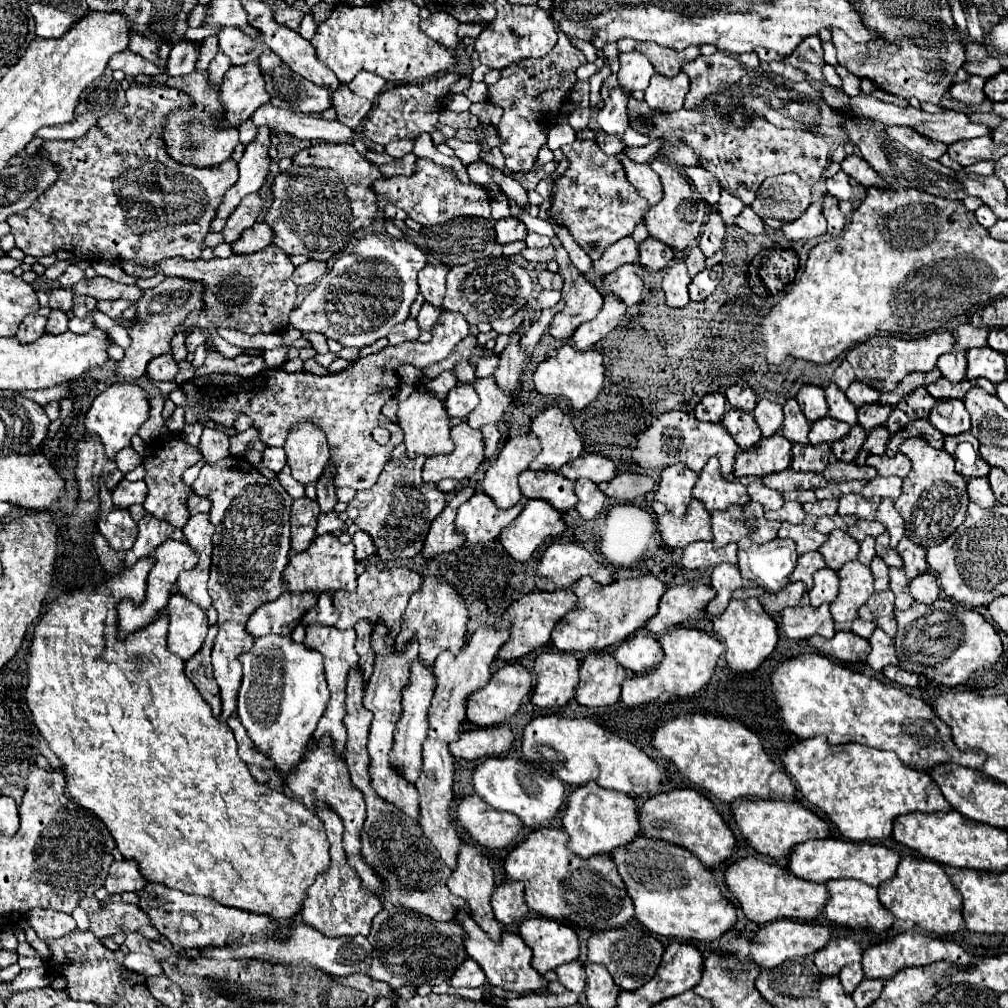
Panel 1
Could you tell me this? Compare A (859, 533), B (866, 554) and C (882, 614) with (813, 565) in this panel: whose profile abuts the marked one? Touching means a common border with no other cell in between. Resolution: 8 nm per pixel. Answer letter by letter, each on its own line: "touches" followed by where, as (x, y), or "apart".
A: apart
B: apart
C: apart

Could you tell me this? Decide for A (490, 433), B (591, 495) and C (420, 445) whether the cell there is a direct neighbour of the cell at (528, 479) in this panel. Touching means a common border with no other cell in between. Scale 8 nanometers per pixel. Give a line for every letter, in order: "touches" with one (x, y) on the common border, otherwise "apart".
A: apart
B: touches (575, 494)
C: apart

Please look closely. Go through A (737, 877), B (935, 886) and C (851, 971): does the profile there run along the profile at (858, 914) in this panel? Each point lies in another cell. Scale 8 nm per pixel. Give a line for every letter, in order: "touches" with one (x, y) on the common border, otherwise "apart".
A: touches (826, 898)
B: touches (884, 906)
C: apart

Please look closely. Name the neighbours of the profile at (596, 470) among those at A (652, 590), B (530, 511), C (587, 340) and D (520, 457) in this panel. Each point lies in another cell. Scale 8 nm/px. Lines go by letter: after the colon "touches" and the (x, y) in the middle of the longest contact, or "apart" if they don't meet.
A: apart
B: apart
C: apart
D: apart

